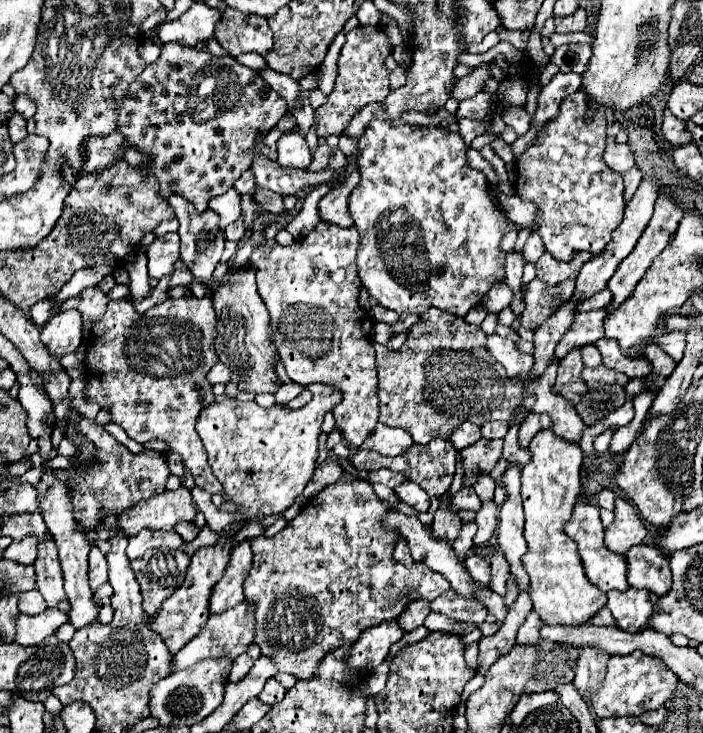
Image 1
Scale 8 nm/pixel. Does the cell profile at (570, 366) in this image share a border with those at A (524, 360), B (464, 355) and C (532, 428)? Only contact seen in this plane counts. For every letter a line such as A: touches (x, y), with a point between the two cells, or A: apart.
A: apart
B: touches (556, 391)
C: apart

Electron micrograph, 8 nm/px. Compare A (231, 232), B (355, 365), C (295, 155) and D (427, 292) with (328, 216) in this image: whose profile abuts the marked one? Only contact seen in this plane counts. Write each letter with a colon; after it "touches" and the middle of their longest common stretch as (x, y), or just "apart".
A: apart
B: touches (336, 224)
C: apart
D: touches (349, 210)

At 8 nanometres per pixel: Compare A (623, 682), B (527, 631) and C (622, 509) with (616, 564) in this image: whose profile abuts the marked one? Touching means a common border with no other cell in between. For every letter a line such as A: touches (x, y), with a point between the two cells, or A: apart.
A: apart
B: apart
C: touches (608, 547)

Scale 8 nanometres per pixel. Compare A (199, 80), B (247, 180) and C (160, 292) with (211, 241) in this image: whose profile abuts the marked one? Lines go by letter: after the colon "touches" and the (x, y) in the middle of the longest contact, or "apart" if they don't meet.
A: touches (188, 202)
B: apart
C: apart

